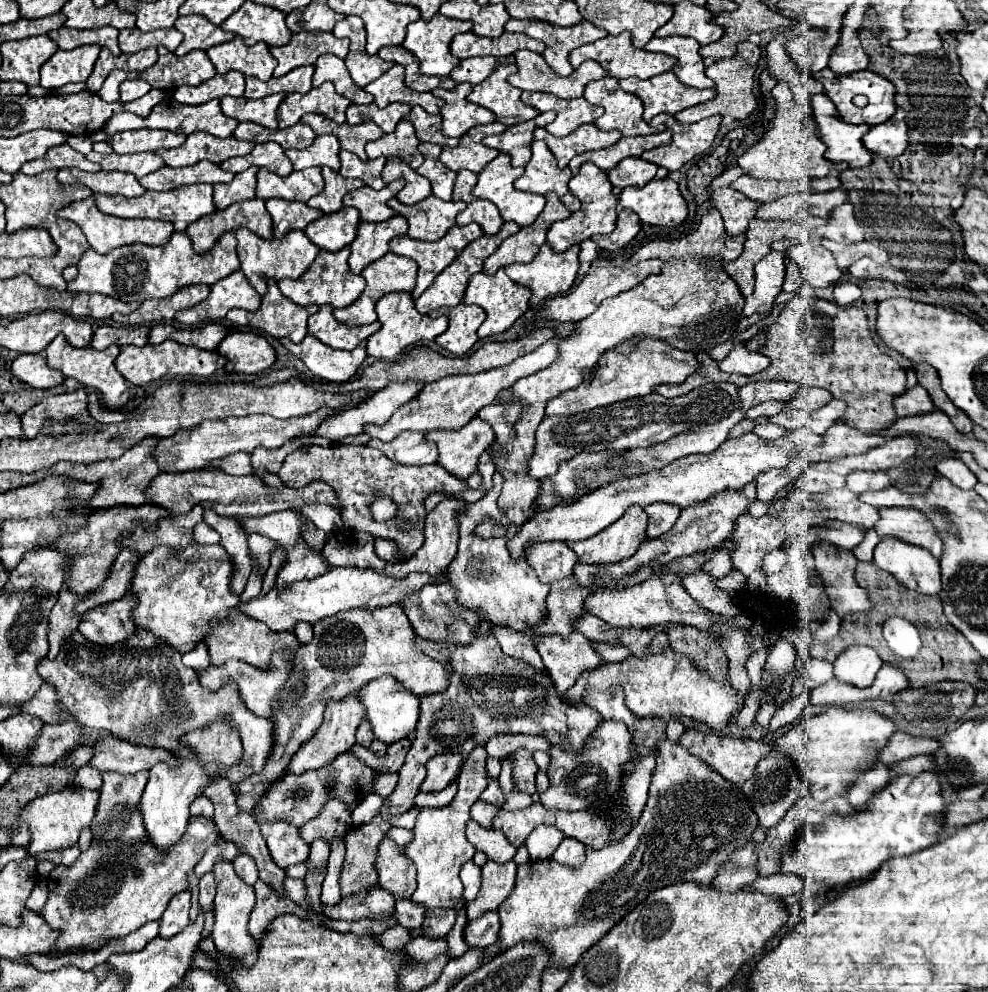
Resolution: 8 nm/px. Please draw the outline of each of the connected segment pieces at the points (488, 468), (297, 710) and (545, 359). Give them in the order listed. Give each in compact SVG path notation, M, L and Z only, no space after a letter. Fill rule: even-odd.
M485 451L479 457L479 473L481 473L481 485L479 487L487 493L493 487L493 473L495 473L495 467L491 461L491 451Z
M399 605L377 609L349 609L315 623L313 633L313 641L299 647L295 655L295 673L289 677L287 685L279 695L279 711L275 711L271 717L275 729L273 749L267 757L267 763L261 773L245 777L237 787L239 811L251 813L259 797L267 791L267 787L285 773L291 757L319 729L329 699L341 701L361 689L367 681L377 679L381 675L395 677L409 693L417 697L427 693L441 693L443 689L447 689L449 677L445 665L429 659L413 647L415 633ZM301 677L305 677L305 691L299 699L295 699L295 685Z
M553 337L549 341L545 341L539 349L519 357L519 361L513 361L507 367L499 367L499 369L491 369L487 373L479 373L479 375L459 375L459 377L445 377L443 381L433 381L433 383L425 383L423 389L417 393L417 397L413 397L409 403L401 405L387 423L383 425L365 425L363 433L371 435L373 439L379 441L393 441L401 431L421 431L421 433L429 433L429 431L441 431L441 429L461 429L463 425L467 425L471 419L477 417L479 409L485 405L491 405L497 397L499 391L509 389L515 381L519 381L521 377L527 377L531 373L537 373L541 369L545 369L547 365L551 365L557 357L557 345L563 337Z

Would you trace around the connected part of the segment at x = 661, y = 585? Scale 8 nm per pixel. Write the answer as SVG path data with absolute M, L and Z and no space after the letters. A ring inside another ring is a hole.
M661 571L655 577L649 577L637 585L627 585L617 589L597 589L585 599L585 609L613 627L635 627L635 629L647 629L659 623L681 623L707 631L707 627L711 627L715 619L713 613L705 611L685 591L681 579L671 571Z

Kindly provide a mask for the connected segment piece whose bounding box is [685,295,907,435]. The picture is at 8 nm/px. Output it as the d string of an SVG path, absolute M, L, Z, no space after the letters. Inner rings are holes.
M795 295L785 307L781 309L779 317L761 329L761 333L767 333L763 347L759 353L767 355L771 359L769 367L757 375L743 377L743 375L731 375L723 373L707 353L699 353L699 371L689 375L685 383L733 383L737 387L743 387L751 381L795 381L805 387L823 387L831 391L835 399L843 399L849 403L845 409L841 421L845 425L855 427L863 435L877 435L879 431L887 429L895 423L895 409L891 407L891 401L899 397L899 393L905 391L905 371L897 365L895 359L885 355L881 351L881 345L873 341L873 333L869 331L869 321L865 317L865 311L859 307L841 307L835 303L829 303L825 299L817 299L817 313L823 317L829 317L829 325L815 327L817 329L817 345L809 345L805 337L803 323L809 315L809 299Z

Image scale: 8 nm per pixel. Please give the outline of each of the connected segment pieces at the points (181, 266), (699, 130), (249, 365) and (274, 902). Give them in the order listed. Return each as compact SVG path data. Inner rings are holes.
M173 233L165 245L123 245L113 249L111 253L99 255L93 249L87 249L77 263L79 275L67 283L69 291L85 291L85 293L103 293L125 303L137 301L143 303L147 299L163 299L177 293L181 287L189 285L213 285L219 279L239 269L237 259L237 239L235 233L225 233L211 253L199 255L193 251L193 243L187 233Z
M659 113L649 121L649 125L661 125L661 123L665 123L673 131L671 143L645 151L641 157L659 167L669 169L669 171L679 171L683 165L691 163L695 157L699 157L701 153L705 153L711 147L713 139L719 131L721 117L711 115L697 123L689 123L687 127L683 127L669 113Z
M231 331L217 347L217 353L225 355L237 373L261 373L265 369L269 369L275 363L275 351L273 347L267 343L265 337L257 335L257 333L247 333L247 331Z
M261 879L255 883L255 897L257 897L257 903L255 903L255 909L251 913L251 919L249 919L249 931L251 935L255 937L255 941L261 939L261 933L265 933L267 925L279 917L279 915L285 915L285 913L293 913L301 919L309 919L309 913L299 907L297 903L293 903L291 899L285 899L281 897L271 885L263 883Z

